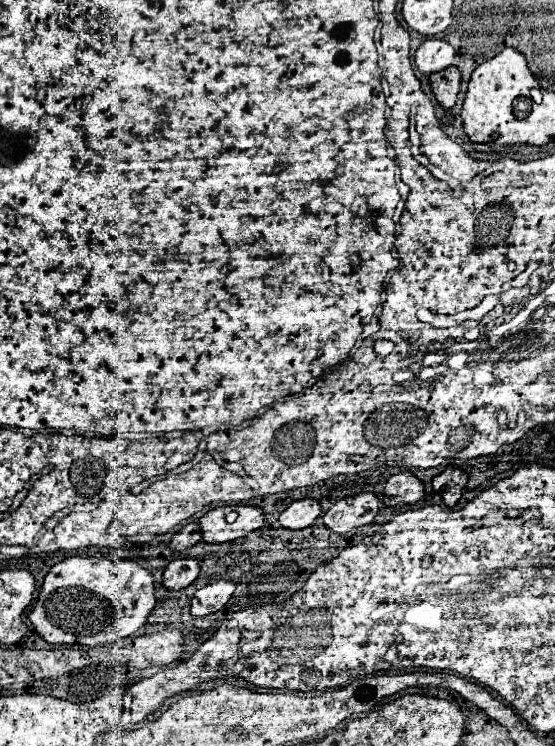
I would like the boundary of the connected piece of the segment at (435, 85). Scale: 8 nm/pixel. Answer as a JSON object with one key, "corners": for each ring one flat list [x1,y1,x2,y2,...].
{"corners":[[446,67,442,71,436,71,434,75,430,75,430,85,432,85,432,93,436,97,436,101,444,107,450,109,456,103,456,95,460,89,460,71,458,67]]}

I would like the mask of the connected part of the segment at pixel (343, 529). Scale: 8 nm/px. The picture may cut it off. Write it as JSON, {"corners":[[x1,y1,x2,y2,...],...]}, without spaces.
{"corners":[[358,493,334,503,322,517,322,523,334,533,348,533,366,523,372,523,378,509,380,499,374,493]]}

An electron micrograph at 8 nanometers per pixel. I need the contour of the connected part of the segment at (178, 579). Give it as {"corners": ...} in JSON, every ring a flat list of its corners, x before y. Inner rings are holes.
{"corners":[[176,557,164,569,164,585,168,589,188,587,198,577,198,561,194,557]]}

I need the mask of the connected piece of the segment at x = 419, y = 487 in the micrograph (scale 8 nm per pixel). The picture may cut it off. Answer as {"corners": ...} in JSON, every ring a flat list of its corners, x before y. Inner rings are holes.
{"corners":[[402,471,392,475,384,487,384,505,400,505,400,503,416,503,424,497,422,481,410,471]]}

